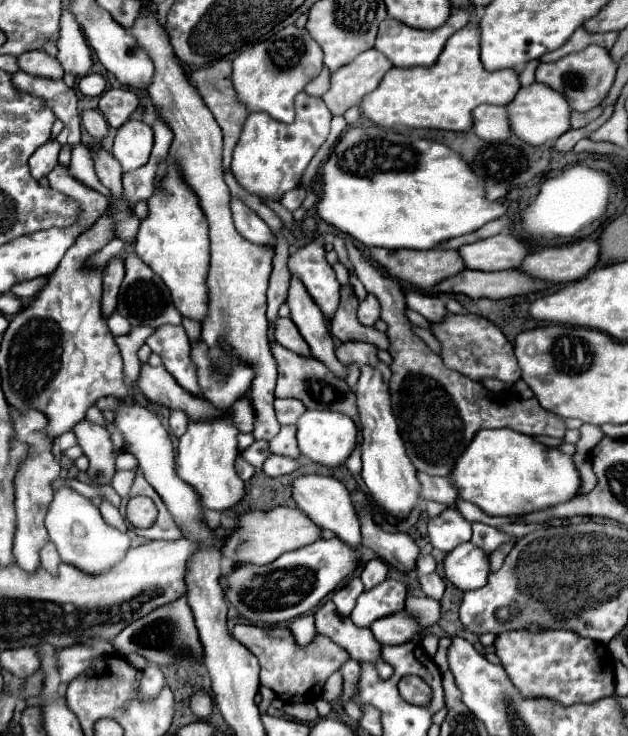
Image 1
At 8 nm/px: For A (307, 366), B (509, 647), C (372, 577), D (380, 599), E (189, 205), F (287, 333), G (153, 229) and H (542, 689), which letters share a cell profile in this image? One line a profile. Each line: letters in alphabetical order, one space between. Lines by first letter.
A
B H
C
D
E G
F

